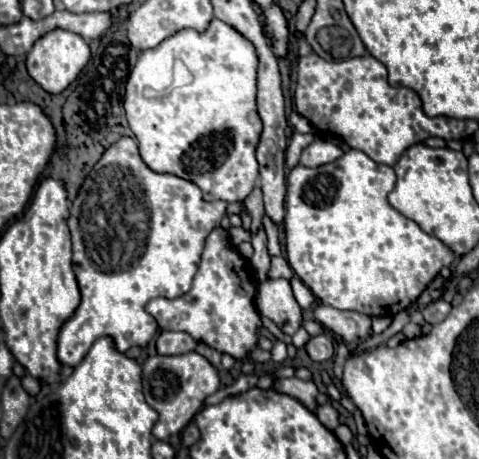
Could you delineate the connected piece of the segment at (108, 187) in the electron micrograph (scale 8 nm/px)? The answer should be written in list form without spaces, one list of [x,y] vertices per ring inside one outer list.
[[[122,137],[88,173],[78,197],[72,203],[68,227],[72,233],[72,267],[82,293],[82,303],[62,325],[58,337],[58,359],[62,365],[76,367],[98,337],[110,337],[116,351],[126,353],[130,347],[146,347],[158,333],[158,323],[146,313],[146,303],[154,297],[180,297],[190,291],[192,279],[200,265],[200,255],[208,233],[220,225],[226,211],[224,201],[206,203],[202,191],[176,175],[160,175],[146,167],[136,141]]]

